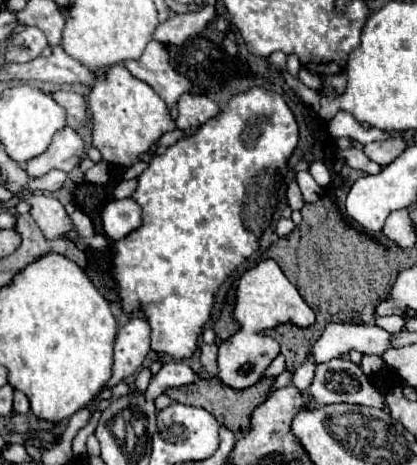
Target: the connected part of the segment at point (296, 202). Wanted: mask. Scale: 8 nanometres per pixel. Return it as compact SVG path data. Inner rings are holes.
M290 182L290 184L288 184L286 200L288 200L288 206L290 206L292 210L300 210L300 208L302 208L304 200L302 200L302 194L300 194L300 188L298 188L296 182Z

